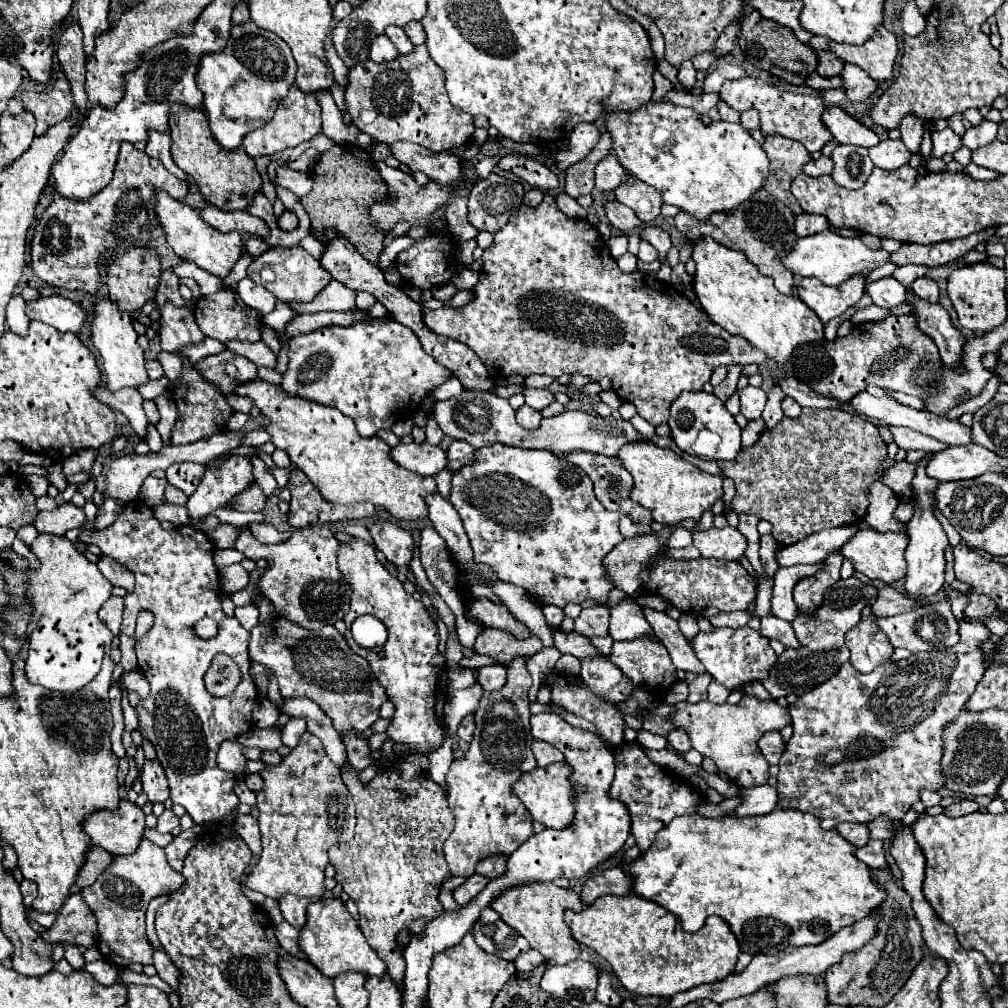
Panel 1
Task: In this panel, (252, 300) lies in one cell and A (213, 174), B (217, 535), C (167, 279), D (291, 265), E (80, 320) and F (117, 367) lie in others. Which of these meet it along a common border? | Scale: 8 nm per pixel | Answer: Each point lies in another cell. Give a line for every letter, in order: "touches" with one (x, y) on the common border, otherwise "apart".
A: apart
B: apart
C: apart
D: touches (262, 287)
E: apart
F: apart

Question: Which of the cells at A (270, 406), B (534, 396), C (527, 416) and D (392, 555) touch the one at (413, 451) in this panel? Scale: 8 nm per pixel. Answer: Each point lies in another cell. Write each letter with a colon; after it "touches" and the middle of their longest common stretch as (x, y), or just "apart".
A: touches (404, 467)
B: apart
C: apart
D: apart

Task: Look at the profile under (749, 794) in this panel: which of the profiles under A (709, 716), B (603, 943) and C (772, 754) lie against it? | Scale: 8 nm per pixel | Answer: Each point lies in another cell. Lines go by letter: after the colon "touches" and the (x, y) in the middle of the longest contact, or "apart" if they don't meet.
A: touches (753, 785)
B: apart
C: apart

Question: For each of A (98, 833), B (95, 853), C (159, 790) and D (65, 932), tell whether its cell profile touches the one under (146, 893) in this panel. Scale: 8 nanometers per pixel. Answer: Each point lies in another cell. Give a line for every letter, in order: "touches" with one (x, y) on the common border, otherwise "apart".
A: touches (130, 852)
B: touches (99, 875)
C: apart
D: touches (92, 915)

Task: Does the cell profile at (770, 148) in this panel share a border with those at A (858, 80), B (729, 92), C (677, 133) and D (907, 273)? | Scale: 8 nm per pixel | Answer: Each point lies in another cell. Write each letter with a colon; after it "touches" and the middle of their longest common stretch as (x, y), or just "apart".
A: apart
B: touches (790, 139)
C: touches (768, 164)
D: apart

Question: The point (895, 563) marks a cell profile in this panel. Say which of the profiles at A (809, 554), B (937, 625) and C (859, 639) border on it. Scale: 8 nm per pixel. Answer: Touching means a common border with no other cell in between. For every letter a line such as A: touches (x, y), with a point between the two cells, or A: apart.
A: touches (847, 539)
B: apart
C: apart

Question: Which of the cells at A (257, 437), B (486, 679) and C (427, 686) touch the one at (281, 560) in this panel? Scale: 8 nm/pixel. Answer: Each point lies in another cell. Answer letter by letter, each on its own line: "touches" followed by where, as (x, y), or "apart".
A: apart
B: apart
C: touches (344, 579)

